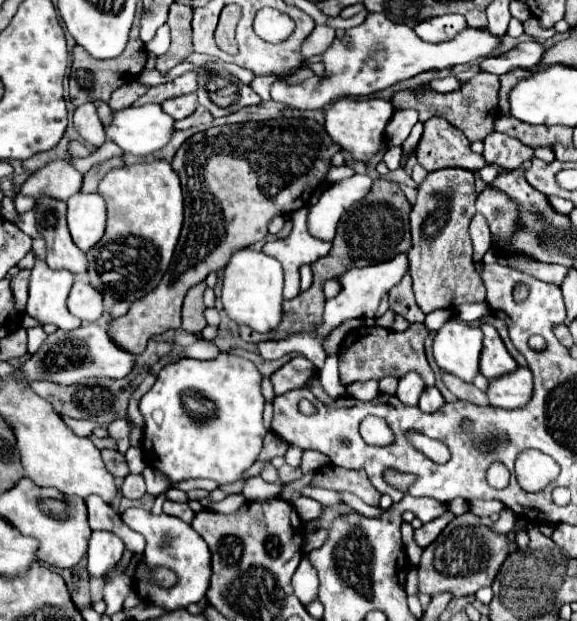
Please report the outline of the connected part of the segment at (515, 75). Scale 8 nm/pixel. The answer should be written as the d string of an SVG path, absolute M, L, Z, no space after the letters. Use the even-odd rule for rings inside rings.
M522 68L512 69L510 72L499 76L500 79L500 90L498 93L498 107L502 114L506 114L506 116L510 115L510 106L508 102L508 96L510 91L516 84L524 78L527 78L531 75L531 71L525 70Z

